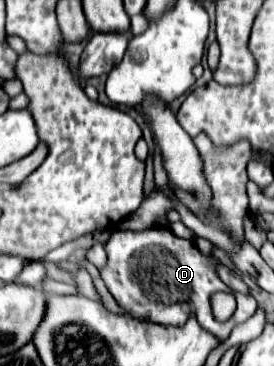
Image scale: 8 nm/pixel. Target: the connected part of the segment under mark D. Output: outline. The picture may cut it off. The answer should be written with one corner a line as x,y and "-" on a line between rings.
149,228
141,232
115,230
105,244
105,250
107,264
101,268
101,280
115,302
137,320
163,326
183,326
189,314
195,314
197,322
205,330
215,334
219,340
227,340
231,330
249,320
257,310
255,300
235,292
237,308
233,316
227,322
217,322
211,312
211,294
231,292
231,288
217,276
219,260
215,256
201,254
193,240
183,240
169,228

